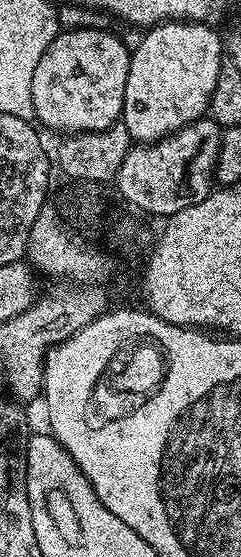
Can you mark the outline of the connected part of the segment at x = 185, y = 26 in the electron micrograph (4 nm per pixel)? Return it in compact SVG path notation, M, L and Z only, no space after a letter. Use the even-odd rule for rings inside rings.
M167 20L141 33L142 41L133 45L128 66L128 82L124 82L124 106L120 121L127 127L131 141L153 144L184 126L203 119L210 107L210 95L216 90L216 78L224 59L224 40L217 27L196 24L193 20Z

